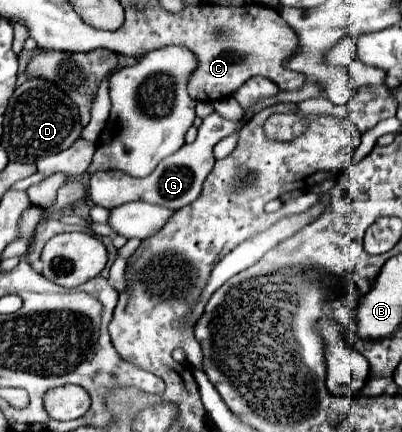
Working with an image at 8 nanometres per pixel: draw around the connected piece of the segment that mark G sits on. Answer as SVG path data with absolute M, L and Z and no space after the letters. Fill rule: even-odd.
M210 113L202 125L198 127L198 137L194 143L186 143L184 147L180 147L174 155L166 157L148 177L130 177L124 175L124 171L96 171L90 175L90 183L88 183L88 197L92 199L94 205L106 207L106 209L114 209L118 205L130 203L130 201L146 201L152 205L160 205L166 209L182 209L186 205L190 205L192 201L196 201L200 197L202 191L202 183L208 177L208 173L214 167L214 145L228 137L230 133L234 133L238 127L242 127L246 123L246 117L242 117L240 121L228 121L222 119L218 113ZM100 201L108 201L108 203L100 203Z

